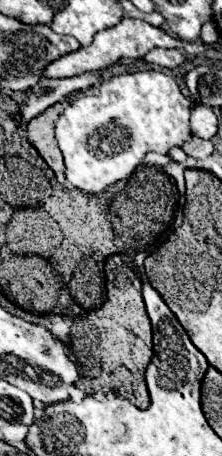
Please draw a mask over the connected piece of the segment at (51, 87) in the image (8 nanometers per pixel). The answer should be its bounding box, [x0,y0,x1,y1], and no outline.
[21,72,101,122]

